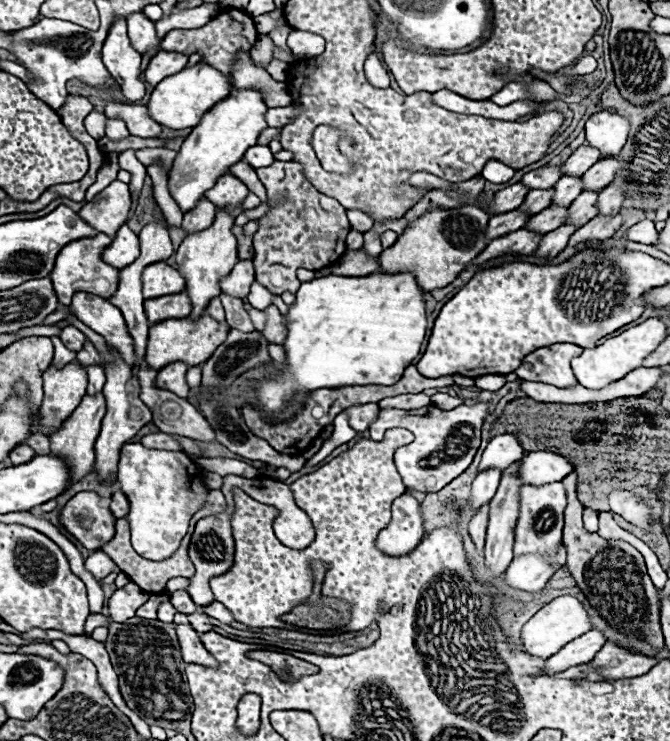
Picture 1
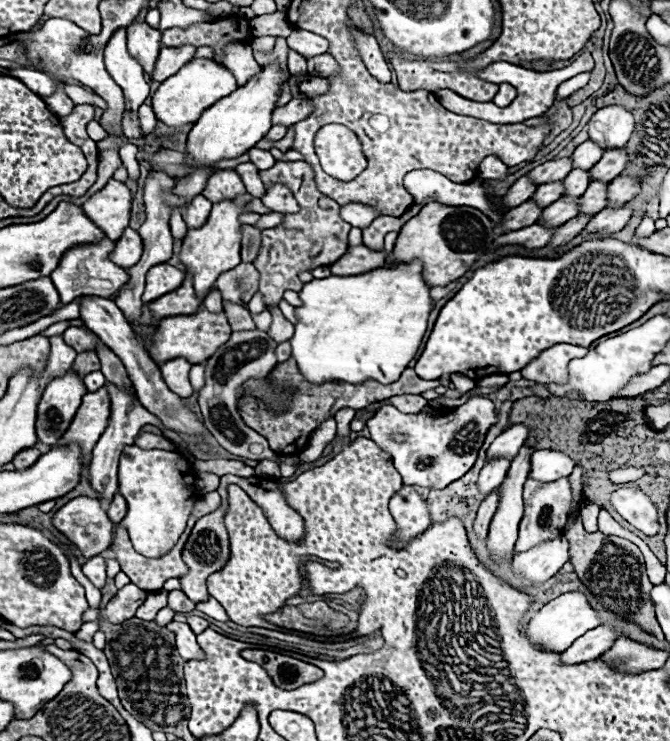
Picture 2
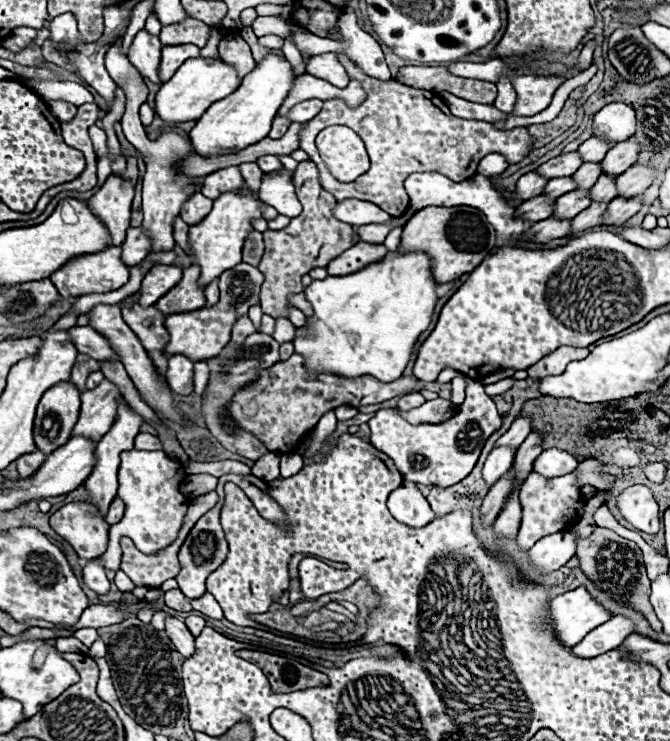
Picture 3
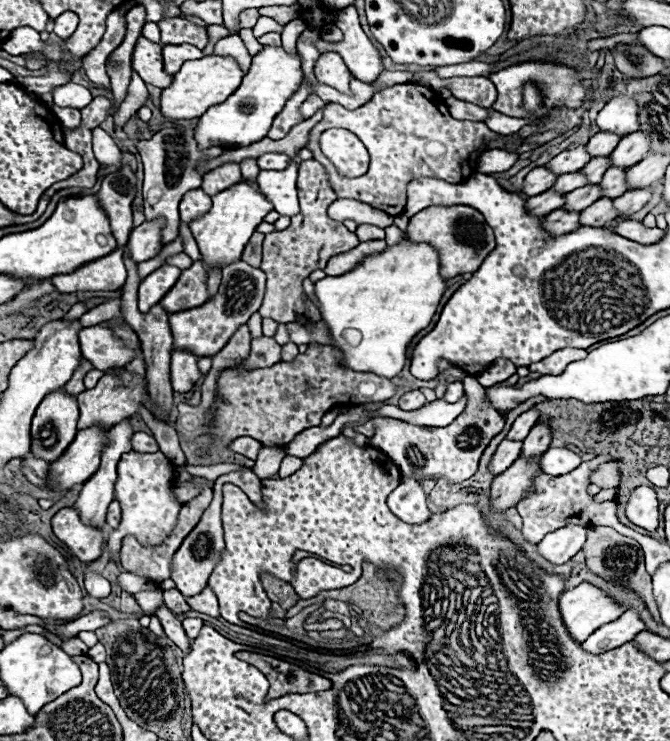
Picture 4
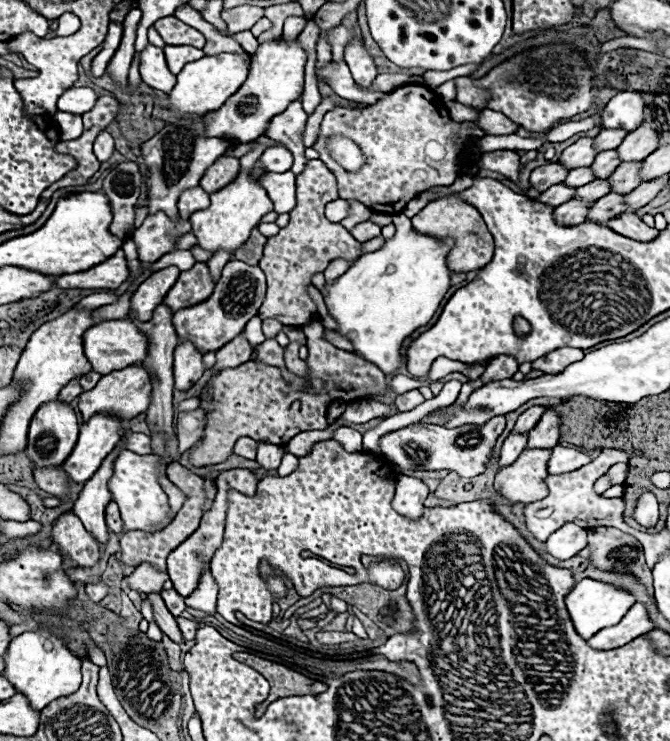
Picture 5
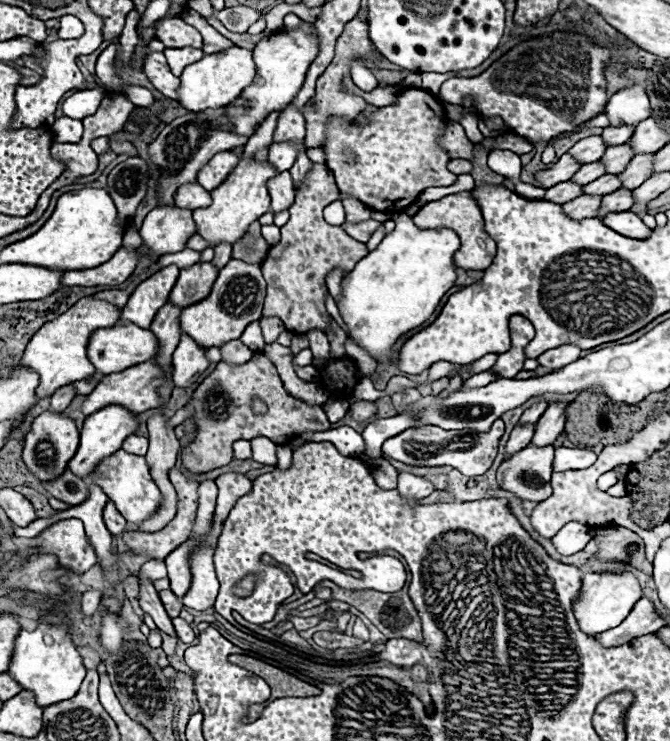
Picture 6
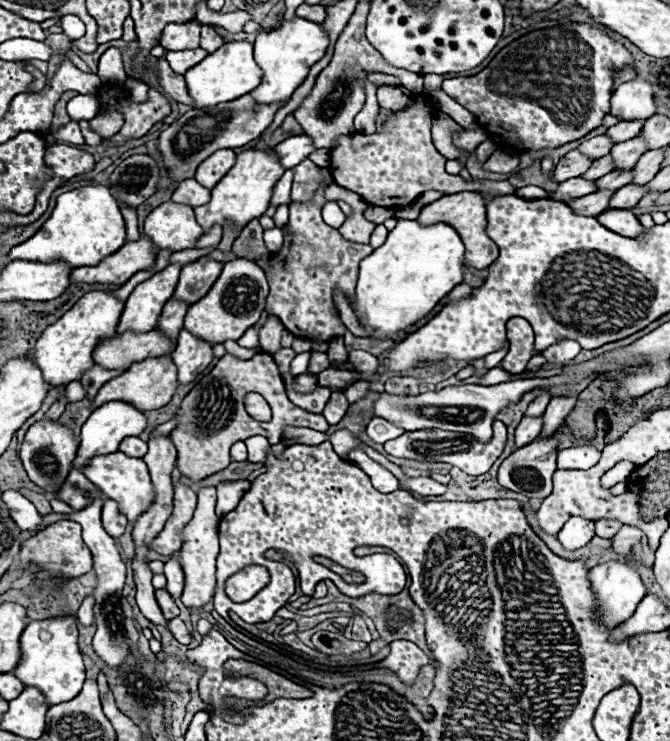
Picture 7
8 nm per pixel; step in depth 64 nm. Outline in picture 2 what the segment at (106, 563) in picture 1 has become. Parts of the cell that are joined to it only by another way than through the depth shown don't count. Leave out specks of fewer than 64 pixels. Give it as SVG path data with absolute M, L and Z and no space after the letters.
M92 556L84 566L82 566L84 574L90 578L90 582L96 586L96 588L104 588L106 584L106 560L104 556Z

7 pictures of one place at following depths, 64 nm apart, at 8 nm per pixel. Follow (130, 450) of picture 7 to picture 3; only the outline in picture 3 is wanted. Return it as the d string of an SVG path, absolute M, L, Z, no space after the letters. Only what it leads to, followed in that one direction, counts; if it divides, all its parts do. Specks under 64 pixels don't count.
M140 432L138 438L134 440L134 448L136 448L136 450L158 450L158 448L162 448L162 442L158 440L158 436Z

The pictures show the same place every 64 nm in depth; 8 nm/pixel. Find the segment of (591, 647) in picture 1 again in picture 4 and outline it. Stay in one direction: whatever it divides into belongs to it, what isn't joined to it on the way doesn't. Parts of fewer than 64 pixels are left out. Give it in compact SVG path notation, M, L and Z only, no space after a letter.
M626 610L618 620L608 622L606 626L600 626L586 642L582 642L582 650L590 654L600 654L612 648L618 648L626 642L630 642L638 632L646 630L644 622L638 618L636 610Z

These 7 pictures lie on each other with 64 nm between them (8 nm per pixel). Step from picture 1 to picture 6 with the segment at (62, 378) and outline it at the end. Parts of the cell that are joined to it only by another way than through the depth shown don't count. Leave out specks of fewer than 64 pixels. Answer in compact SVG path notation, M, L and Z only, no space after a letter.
M44 410L40 416L34 418L34 422L26 434L24 452L22 452L24 462L36 478L52 480L66 470L70 458L74 456L74 450L78 448L78 438L80 438L78 428L70 416L66 416L64 412L54 414L52 410Z

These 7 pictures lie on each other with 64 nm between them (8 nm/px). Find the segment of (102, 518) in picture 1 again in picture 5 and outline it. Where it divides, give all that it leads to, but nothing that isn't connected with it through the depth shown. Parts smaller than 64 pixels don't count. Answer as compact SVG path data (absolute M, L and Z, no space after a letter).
M70 512L56 518L52 528L52 538L58 544L58 548L82 568L94 566L100 560L100 544L82 526L78 516Z

